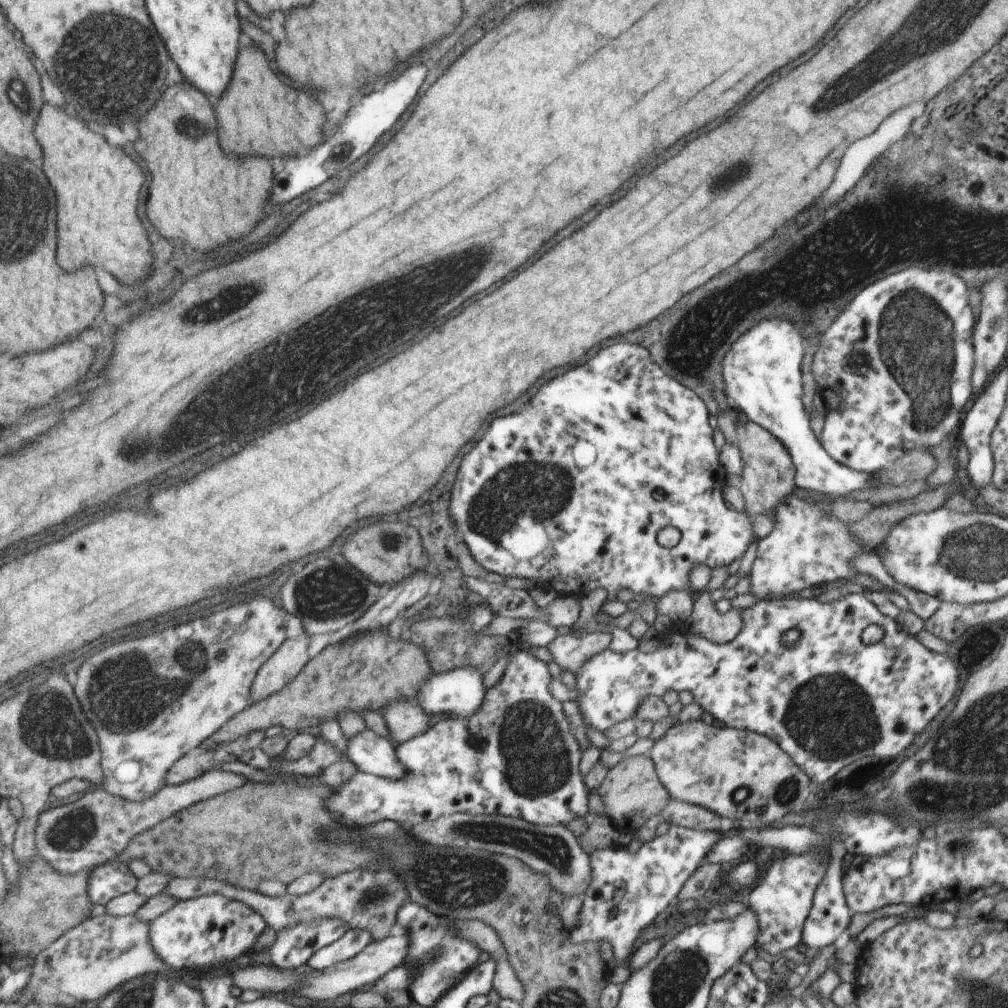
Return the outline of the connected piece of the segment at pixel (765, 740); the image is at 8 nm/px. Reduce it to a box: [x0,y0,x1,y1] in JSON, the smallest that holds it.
[647,718,810,826]

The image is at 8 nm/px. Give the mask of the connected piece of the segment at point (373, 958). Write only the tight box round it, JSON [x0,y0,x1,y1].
[233,931,412,1002]

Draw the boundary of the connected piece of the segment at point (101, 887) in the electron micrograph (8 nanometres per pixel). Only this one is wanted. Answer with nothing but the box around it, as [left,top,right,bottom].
[90,860,139,906]

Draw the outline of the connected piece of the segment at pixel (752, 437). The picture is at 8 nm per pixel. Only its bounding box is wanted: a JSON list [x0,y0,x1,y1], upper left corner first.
[739,422,796,517]

